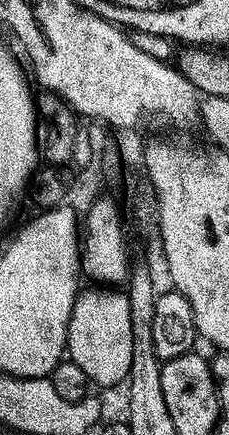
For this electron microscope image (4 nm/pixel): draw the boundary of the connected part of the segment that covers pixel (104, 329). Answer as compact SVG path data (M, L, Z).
M93 286L90 292L82 291L71 310L65 342L68 359L77 364L94 385L117 384L121 379L124 381L133 371L133 335L128 295L105 286Z

